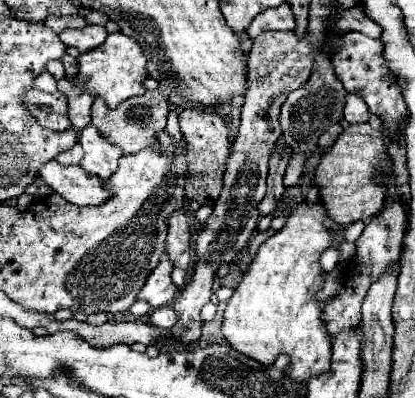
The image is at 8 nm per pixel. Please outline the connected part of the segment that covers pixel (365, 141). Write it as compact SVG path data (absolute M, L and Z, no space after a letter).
M362 123L348 125L336 143L324 153L314 169L314 185L320 189L326 215L334 223L348 227L350 223L374 217L384 207L384 187L376 185L372 179L378 171L390 171L392 167L388 145L388 137L382 137L382 133L374 131L368 123Z

